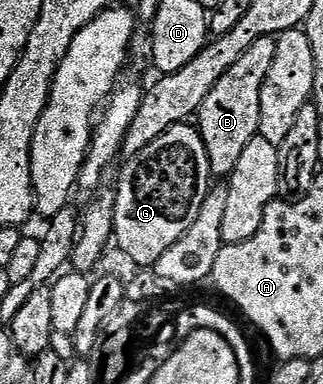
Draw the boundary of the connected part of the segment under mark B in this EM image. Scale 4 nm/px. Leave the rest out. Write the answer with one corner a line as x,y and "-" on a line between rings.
272,35
259,37
219,81
207,93
200,111
195,116
196,126
203,137
203,145
207,149
209,158
210,176
219,178
218,180
228,180
232,175
235,165
239,165
239,156
243,154
243,149
247,149
247,144
259,133
259,93
267,73
271,69
271,61
275,61
276,38

